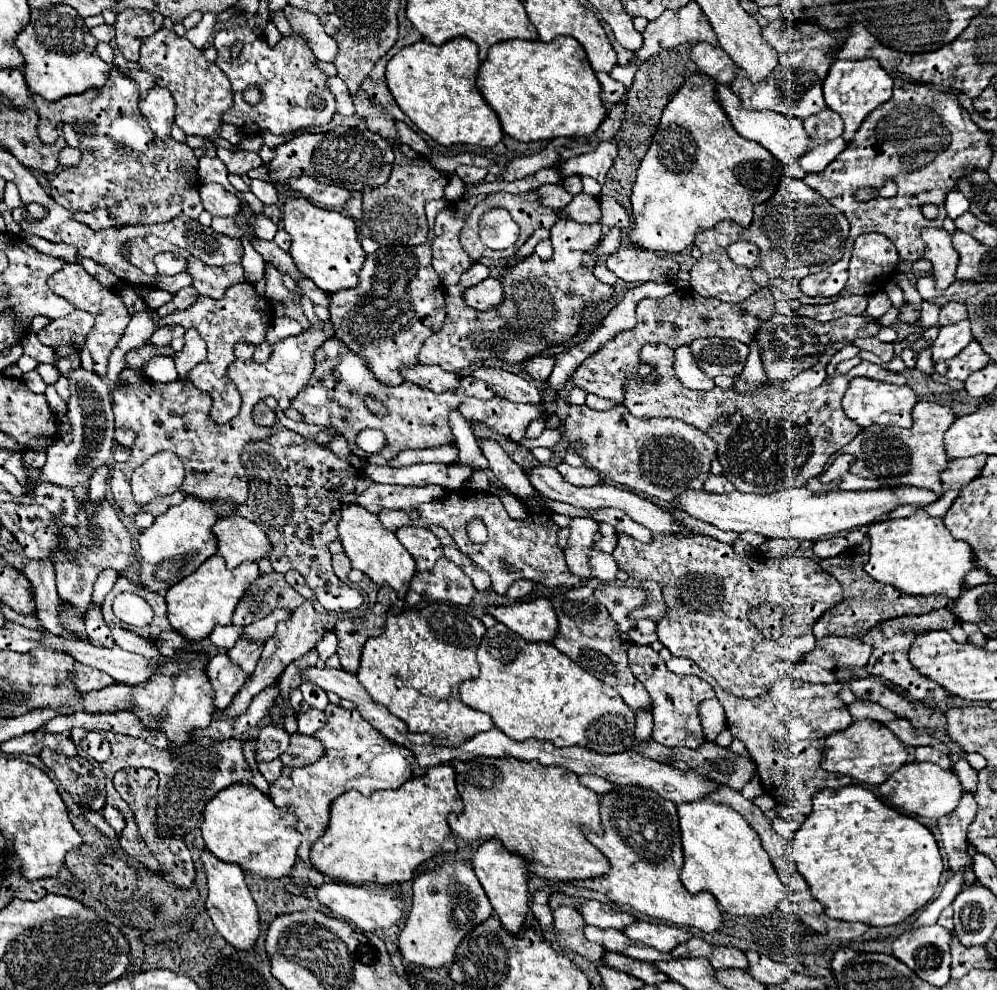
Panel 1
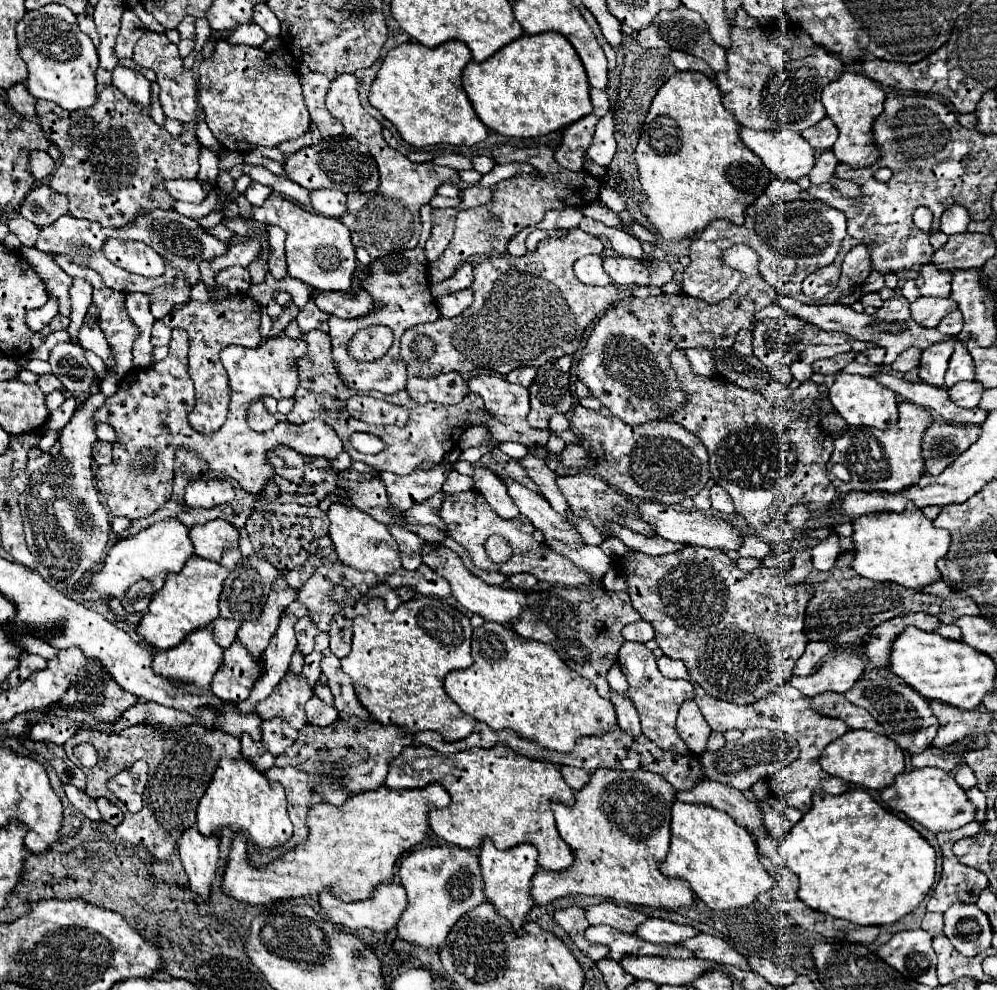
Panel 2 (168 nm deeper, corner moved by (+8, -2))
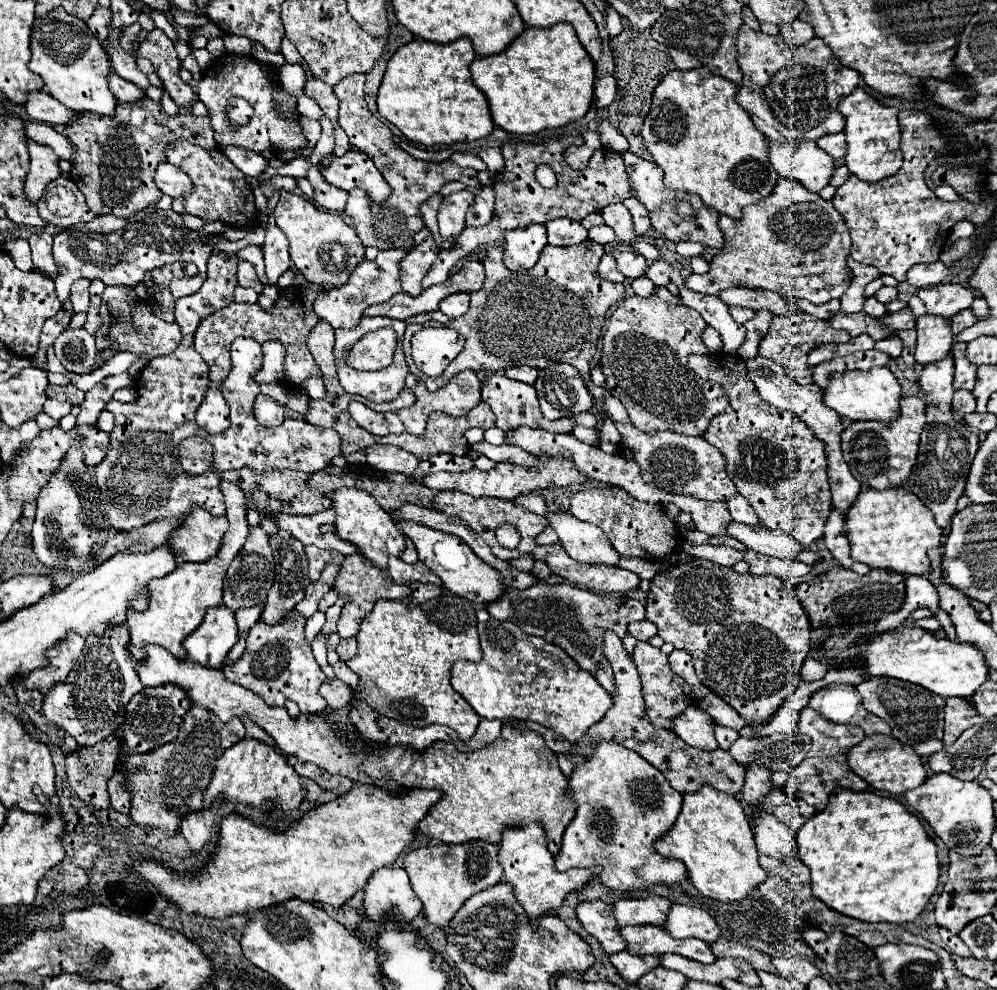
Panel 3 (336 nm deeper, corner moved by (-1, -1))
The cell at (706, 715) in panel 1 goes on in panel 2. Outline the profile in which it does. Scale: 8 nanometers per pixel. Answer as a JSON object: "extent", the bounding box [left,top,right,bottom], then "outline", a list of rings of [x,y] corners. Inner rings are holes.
{"extent":[677,700,711,754],"outline":[[[689,700],[681,706],[679,716],[677,716],[677,732],[681,734],[683,742],[687,744],[687,748],[691,752],[695,752],[695,754],[705,752],[711,728],[705,722],[703,714],[699,712],[699,706],[693,700]]]}

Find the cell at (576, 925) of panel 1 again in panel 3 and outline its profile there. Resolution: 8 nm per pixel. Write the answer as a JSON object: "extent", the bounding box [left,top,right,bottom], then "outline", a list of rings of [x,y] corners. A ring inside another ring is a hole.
{"extent":[576,901,626,955],"outline":[[[586,901],[576,907],[576,917],[580,925],[600,941],[606,955],[620,953],[626,949],[626,941],[618,935],[618,925],[612,917],[612,909],[602,901]]]}

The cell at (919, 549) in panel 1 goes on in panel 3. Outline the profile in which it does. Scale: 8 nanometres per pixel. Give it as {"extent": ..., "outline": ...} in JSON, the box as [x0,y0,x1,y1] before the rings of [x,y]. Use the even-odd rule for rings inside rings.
{"extent":[846,487,944,577],"outline":[[[904,487],[860,493],[854,505],[848,509],[846,535],[852,545],[852,559],[872,569],[890,569],[896,573],[928,577],[930,559],[928,551],[938,549],[944,541],[942,529],[936,525],[930,509]]]}

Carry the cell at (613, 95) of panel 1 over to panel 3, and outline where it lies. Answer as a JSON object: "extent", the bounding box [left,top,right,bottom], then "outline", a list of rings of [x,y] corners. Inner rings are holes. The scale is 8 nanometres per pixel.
{"extent":[596,119,628,153],"outline":[[[600,119],[596,131],[600,133],[602,147],[614,149],[616,153],[624,153],[624,151],[628,151],[628,141],[626,141],[618,131],[616,131],[616,127],[614,127],[608,119]]]}

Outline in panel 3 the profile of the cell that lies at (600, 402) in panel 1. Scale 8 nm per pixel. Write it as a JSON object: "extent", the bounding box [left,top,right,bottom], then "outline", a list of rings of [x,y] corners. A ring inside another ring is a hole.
{"extent":[404,239,624,399],"outline":[[[590,239],[568,247],[546,245],[540,253],[538,263],[532,269],[510,271],[502,259],[504,249],[490,247],[484,259],[486,281],[482,289],[470,293],[470,309],[466,315],[450,319],[446,323],[448,329],[454,329],[464,337],[462,353],[446,367],[440,377],[426,377],[416,369],[410,357],[410,337],[424,325],[408,325],[404,333],[404,355],[410,373],[418,375],[426,383],[428,391],[436,391],[444,387],[450,377],[458,375],[464,369],[484,369],[498,373],[516,365],[544,369],[554,361],[562,361],[574,365],[580,371],[594,399],[602,399],[606,389],[592,385],[588,363],[596,353],[598,337],[610,307],[624,299],[622,283],[602,281],[596,275],[598,261],[604,253],[604,247]]]}

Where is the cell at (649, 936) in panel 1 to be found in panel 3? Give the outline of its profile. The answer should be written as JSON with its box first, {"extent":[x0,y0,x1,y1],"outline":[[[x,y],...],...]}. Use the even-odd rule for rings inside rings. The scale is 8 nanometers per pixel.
{"extent":[662,905,720,943],"outline":[[[674,905],[662,927],[674,939],[696,937],[706,943],[712,943],[720,937],[720,929],[716,921],[706,911],[698,907],[688,907],[688,905]]]}

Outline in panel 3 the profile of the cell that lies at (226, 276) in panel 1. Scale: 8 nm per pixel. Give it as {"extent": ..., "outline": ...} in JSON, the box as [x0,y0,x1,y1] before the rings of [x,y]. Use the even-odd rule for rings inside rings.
{"extent":[238,261,262,293],"outline":[[[240,261],[240,265],[238,265],[238,283],[242,287],[252,287],[258,293],[262,291],[262,283],[258,281],[258,275],[254,271],[254,265],[248,263],[248,261]]]}

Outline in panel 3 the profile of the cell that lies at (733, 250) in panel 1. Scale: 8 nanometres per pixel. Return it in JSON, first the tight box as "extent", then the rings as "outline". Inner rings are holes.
{"extent":[600,287,728,435],"outline":[[[658,287],[648,299],[626,297],[610,315],[600,367],[606,377],[606,389],[624,403],[630,421],[640,431],[702,435],[710,419],[728,407],[724,391],[696,377],[686,365],[688,355],[708,353],[702,343],[706,327],[706,321],[666,287]]]}

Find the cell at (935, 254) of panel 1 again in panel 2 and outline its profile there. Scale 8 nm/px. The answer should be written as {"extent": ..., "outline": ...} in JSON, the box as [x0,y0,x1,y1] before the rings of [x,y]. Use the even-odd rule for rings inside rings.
{"extent":[915,266,951,298],"outline":[[[923,266],[919,272],[919,278],[915,280],[921,296],[937,296],[937,298],[949,298],[951,294],[951,274],[939,272],[933,266]]]}

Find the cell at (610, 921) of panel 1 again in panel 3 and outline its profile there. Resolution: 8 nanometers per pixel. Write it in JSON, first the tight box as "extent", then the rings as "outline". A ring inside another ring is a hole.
{"extent":[612,897,672,927],"outline":[[[664,897],[620,899],[612,905],[612,915],[620,927],[624,925],[664,925],[670,905],[672,903]]]}

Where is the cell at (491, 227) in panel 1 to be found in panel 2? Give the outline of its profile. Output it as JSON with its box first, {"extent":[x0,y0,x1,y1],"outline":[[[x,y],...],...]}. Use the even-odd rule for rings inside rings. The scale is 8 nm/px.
{"extent":[455,186,493,212],"outline":[[[465,186],[465,188],[461,190],[461,194],[459,194],[461,202],[455,206],[457,212],[459,212],[459,210],[465,210],[465,208],[481,206],[483,202],[489,202],[491,192],[493,192],[493,190],[483,190],[483,188],[479,188],[479,186],[471,186],[471,188]]]}

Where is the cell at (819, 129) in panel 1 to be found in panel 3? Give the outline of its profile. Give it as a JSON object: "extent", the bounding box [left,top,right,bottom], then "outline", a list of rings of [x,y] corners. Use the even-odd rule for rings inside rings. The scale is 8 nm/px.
{"extent":[818,133,846,159],"outline":[[[828,133],[826,137],[818,139],[818,147],[824,149],[828,155],[832,155],[834,159],[842,159],[846,155],[846,141],[844,141],[844,133]]]}

